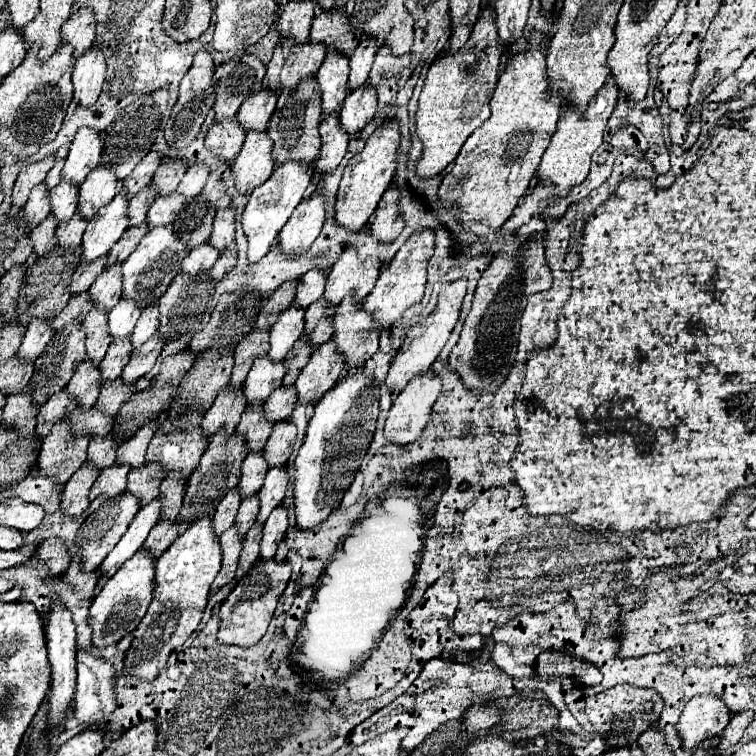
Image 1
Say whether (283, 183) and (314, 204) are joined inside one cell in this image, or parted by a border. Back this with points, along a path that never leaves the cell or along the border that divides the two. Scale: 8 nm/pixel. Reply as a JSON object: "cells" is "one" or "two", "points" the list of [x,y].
{"cells":"two","points":[[277,242],[281,229],[287,224],[297,205],[306,196]]}

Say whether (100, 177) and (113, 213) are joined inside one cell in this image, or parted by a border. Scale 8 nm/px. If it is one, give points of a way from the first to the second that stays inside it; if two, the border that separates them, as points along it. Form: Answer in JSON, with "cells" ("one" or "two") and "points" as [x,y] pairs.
{"cells":"two","points":[[88,220],[92,219],[93,215],[96,215],[101,207],[107,206],[107,203],[110,203],[111,199],[121,189]]}

